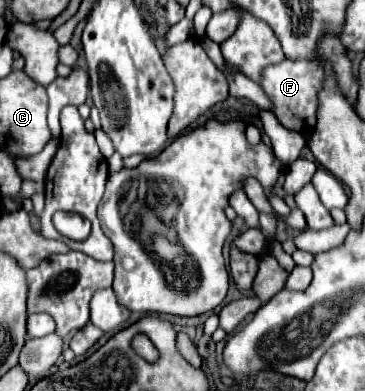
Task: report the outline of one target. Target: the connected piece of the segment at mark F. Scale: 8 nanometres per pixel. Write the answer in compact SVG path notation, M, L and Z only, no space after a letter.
M284 60L276 66L270 66L262 74L262 90L274 102L274 114L286 128L296 130L296 132L302 132L304 124L308 128L314 128L322 76L324 72L316 62L292 62L292 60Z

